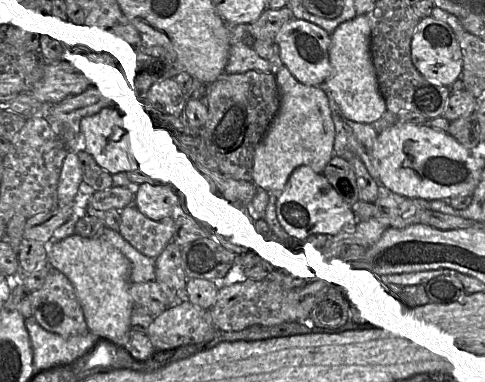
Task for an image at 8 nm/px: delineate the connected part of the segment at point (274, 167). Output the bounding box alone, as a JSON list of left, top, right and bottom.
[252,66,334,193]

